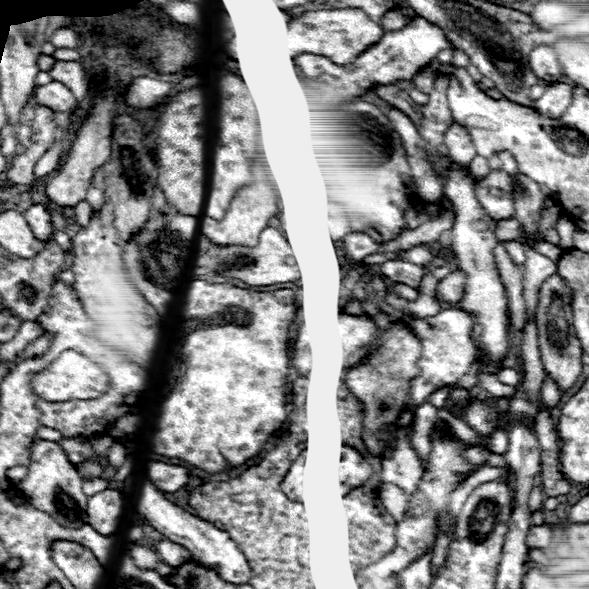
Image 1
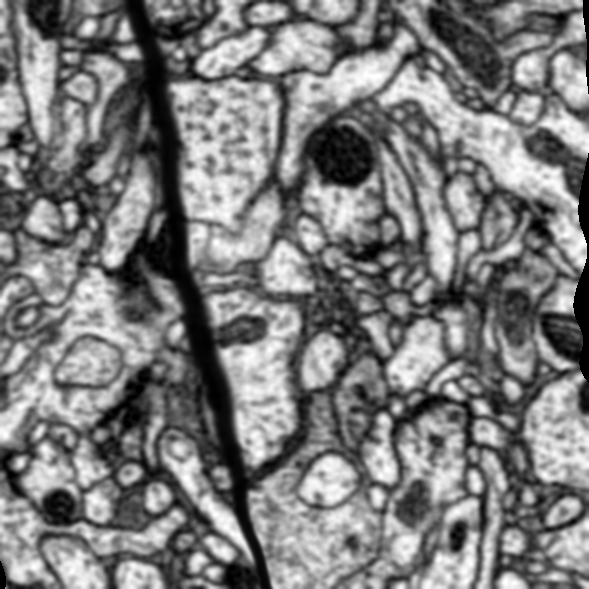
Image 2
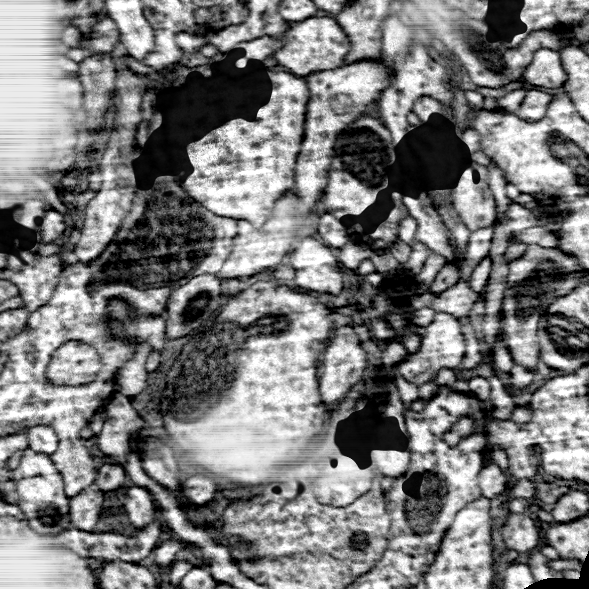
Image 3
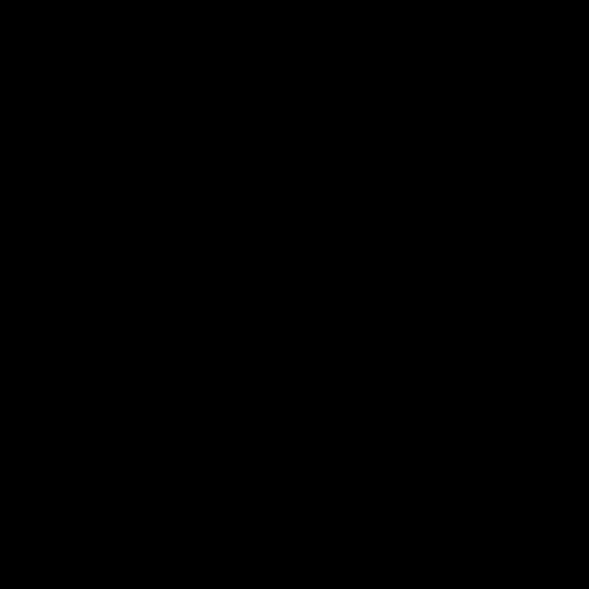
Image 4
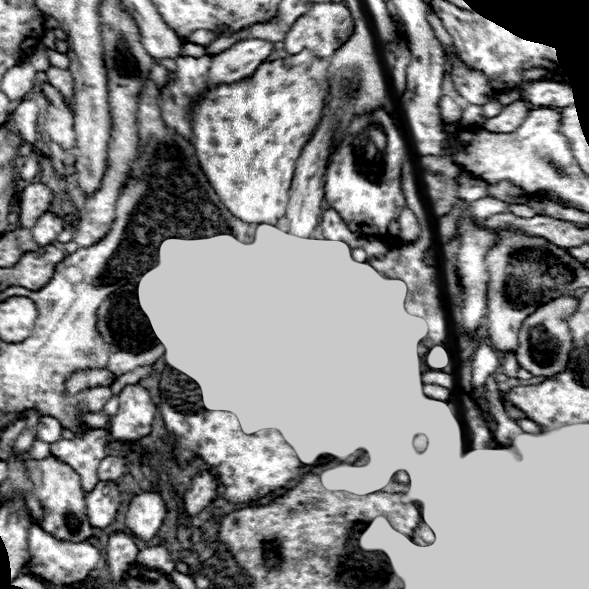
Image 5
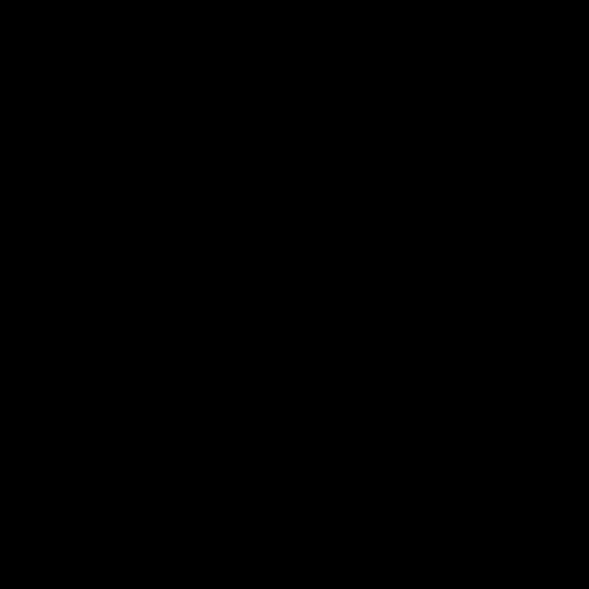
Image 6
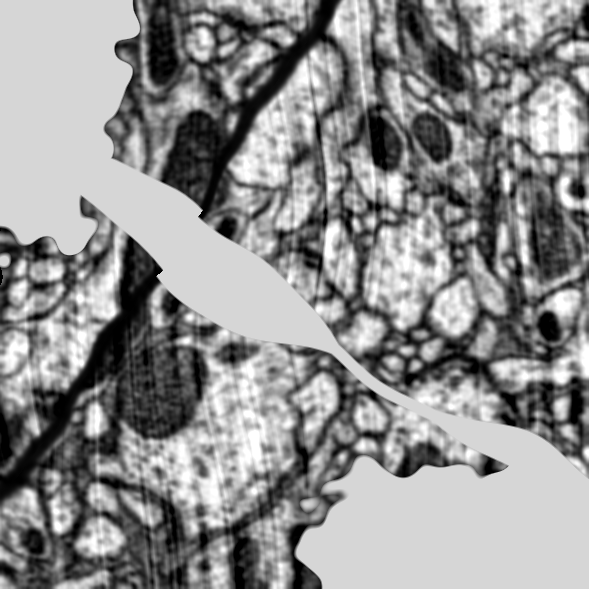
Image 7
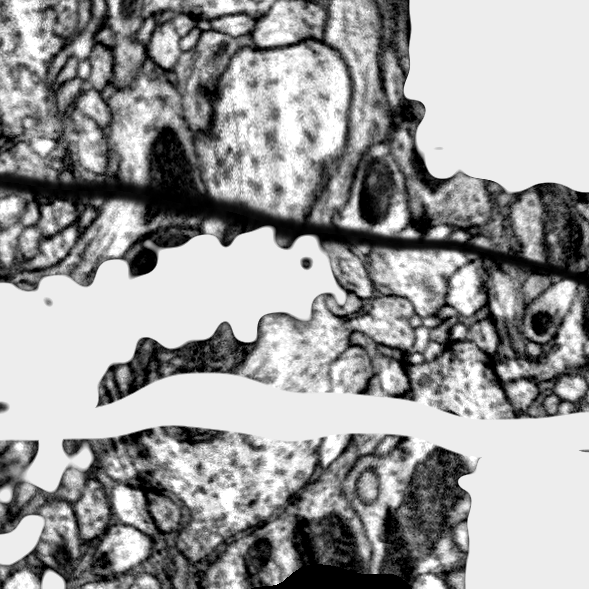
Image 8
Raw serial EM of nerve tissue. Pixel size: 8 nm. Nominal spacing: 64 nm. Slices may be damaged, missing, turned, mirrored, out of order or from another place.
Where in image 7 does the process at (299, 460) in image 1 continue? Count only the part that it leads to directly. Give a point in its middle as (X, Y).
(441, 457)

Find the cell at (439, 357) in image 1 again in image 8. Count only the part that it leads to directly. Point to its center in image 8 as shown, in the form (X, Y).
(466, 291)

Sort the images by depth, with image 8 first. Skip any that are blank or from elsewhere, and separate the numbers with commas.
8, 7, 5, 3, 2, 1

